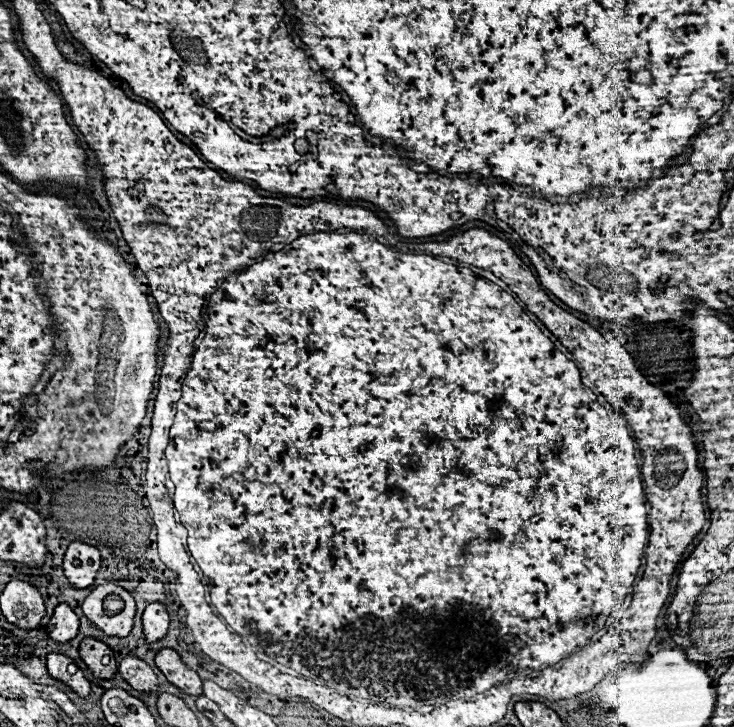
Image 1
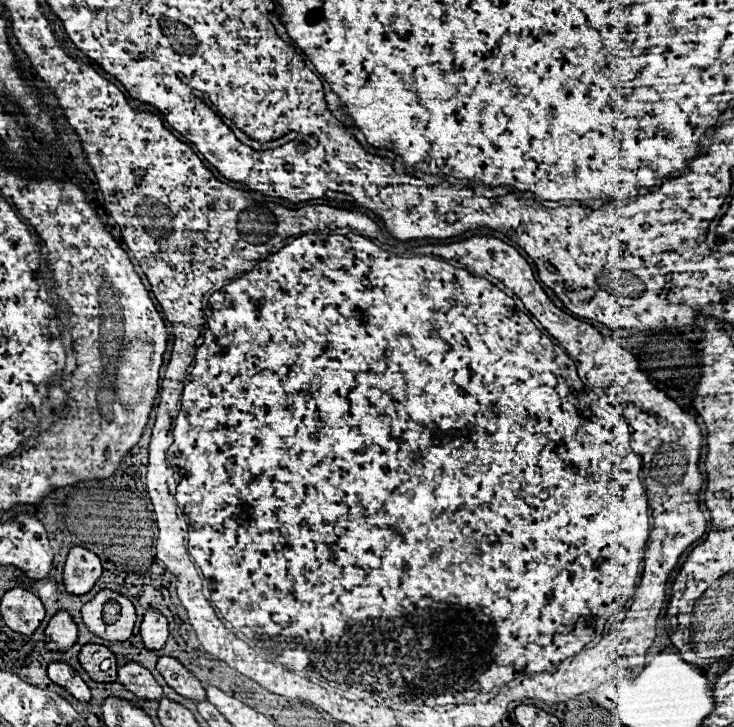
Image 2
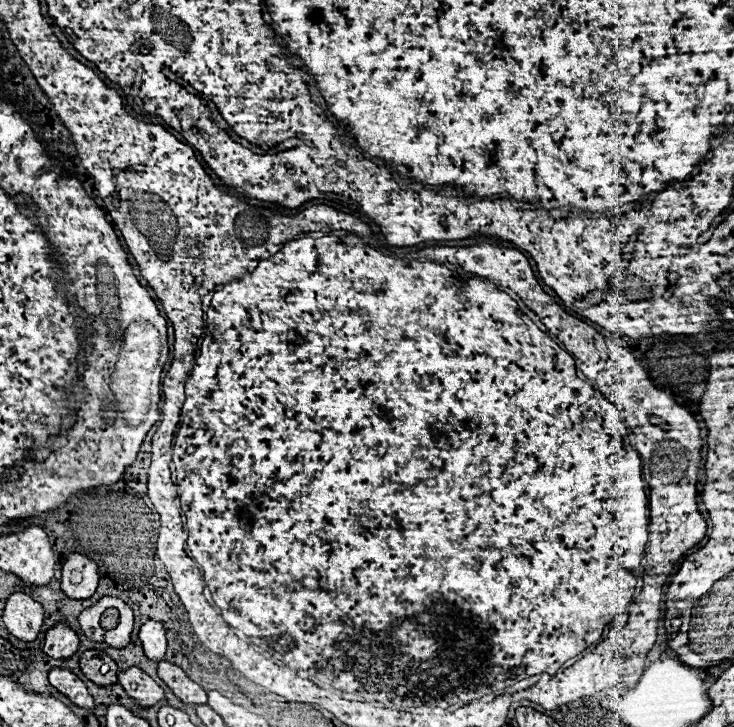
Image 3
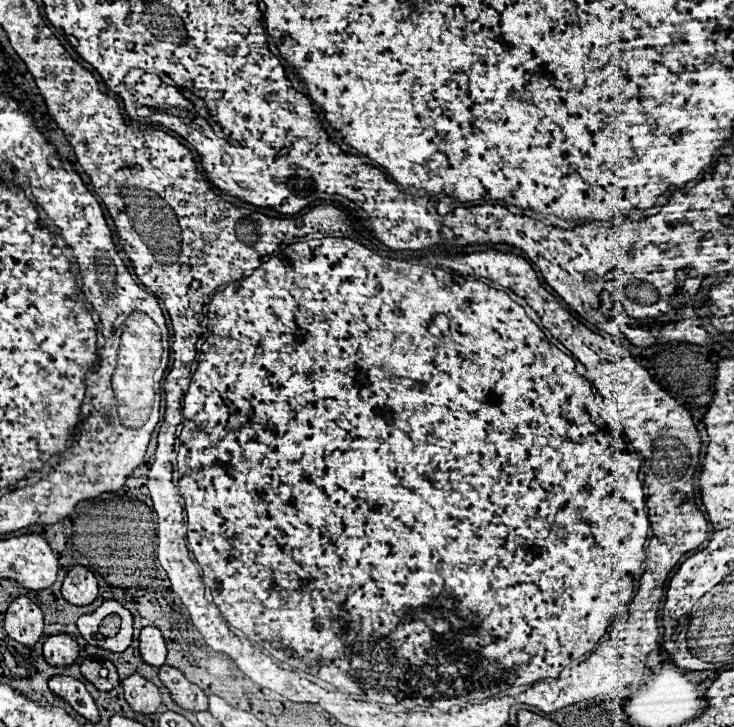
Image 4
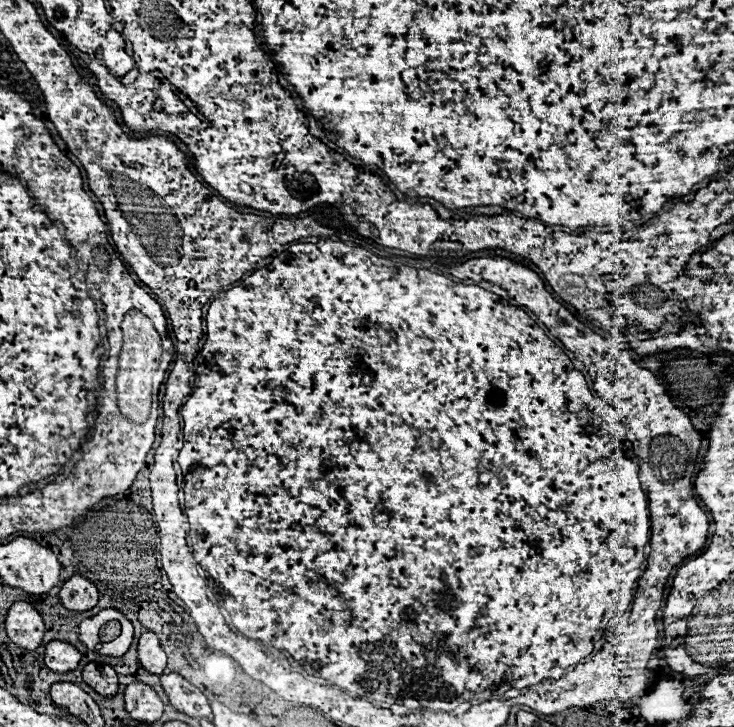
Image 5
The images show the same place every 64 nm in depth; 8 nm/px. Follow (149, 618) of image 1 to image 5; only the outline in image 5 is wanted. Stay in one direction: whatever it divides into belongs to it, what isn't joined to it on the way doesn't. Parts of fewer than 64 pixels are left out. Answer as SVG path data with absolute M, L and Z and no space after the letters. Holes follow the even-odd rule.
M144 632L138 640L138 660L150 674L162 674L166 668L166 654L154 632Z

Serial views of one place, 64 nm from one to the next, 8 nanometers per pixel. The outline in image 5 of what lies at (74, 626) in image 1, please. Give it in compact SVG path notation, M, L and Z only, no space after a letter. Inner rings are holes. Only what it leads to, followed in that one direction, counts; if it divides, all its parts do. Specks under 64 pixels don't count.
M54 640L54 642L50 642L46 646L44 662L46 662L46 666L52 672L56 672L56 674L68 674L68 672L76 670L80 658L82 658L82 654L72 644Z

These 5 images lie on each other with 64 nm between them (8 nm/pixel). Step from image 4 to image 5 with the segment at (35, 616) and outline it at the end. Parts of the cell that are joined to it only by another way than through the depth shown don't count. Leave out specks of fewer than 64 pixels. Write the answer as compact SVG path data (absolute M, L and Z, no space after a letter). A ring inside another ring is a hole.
M16 602L6 614L6 632L16 646L32 652L44 638L42 616L30 604Z

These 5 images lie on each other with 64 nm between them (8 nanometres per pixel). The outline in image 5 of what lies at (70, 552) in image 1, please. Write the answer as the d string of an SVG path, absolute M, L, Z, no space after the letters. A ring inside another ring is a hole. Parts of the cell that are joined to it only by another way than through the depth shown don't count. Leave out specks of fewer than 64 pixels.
M74 574L70 580L66 580L58 596L62 606L70 612L86 612L98 602L96 586L80 574Z

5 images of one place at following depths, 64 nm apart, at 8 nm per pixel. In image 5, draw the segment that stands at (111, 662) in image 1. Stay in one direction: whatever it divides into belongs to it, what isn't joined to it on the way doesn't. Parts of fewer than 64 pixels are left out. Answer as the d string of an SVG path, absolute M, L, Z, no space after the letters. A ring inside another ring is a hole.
M90 662L84 666L82 678L100 696L114 696L118 692L118 678L112 666Z

